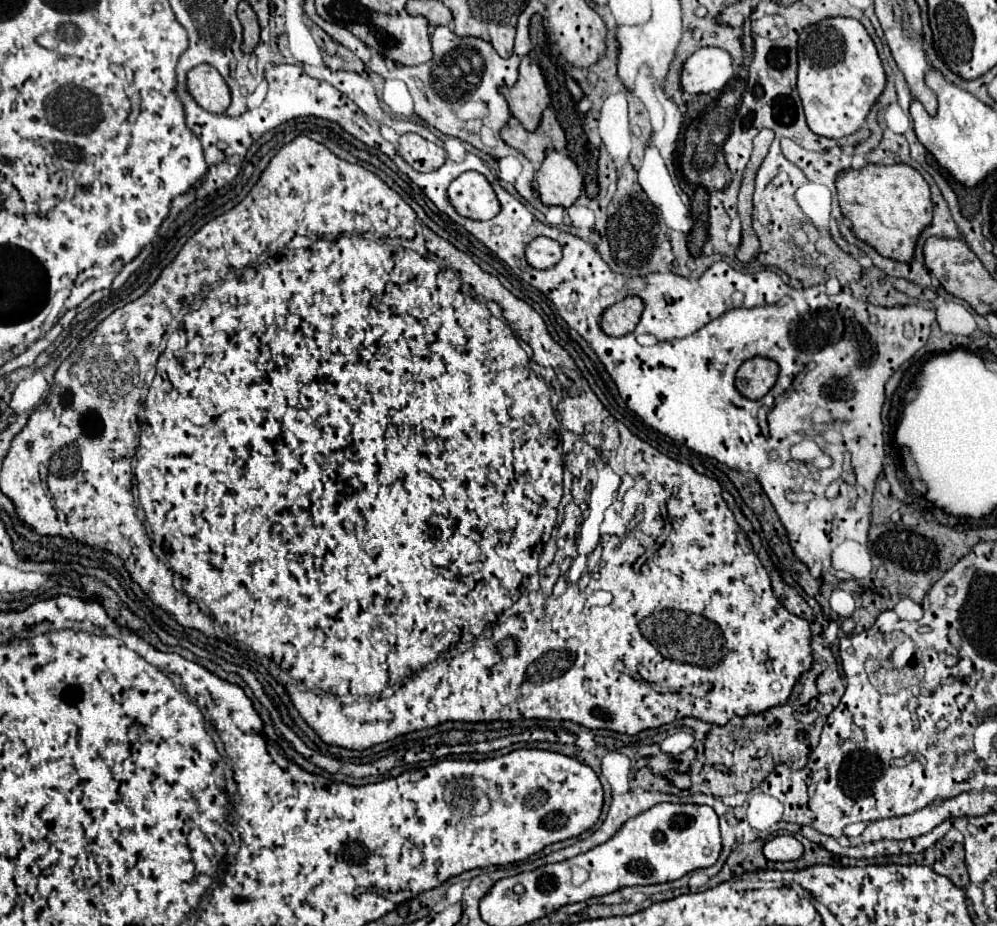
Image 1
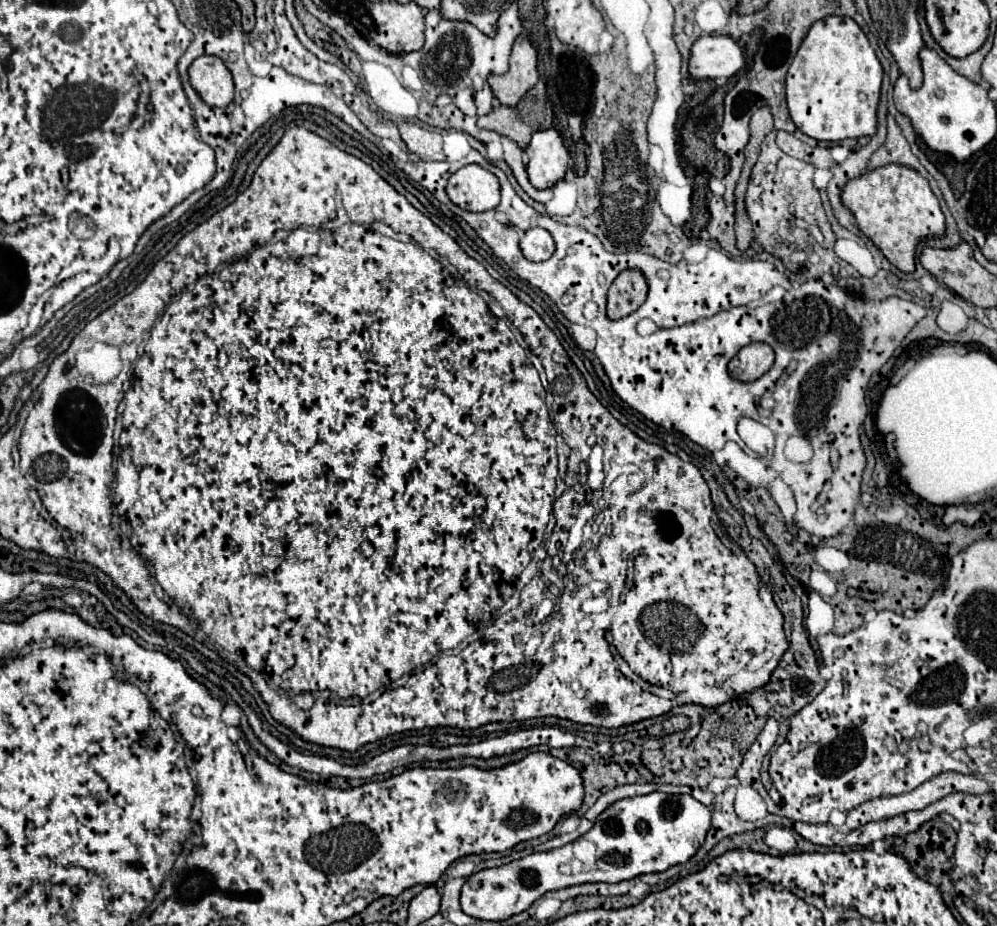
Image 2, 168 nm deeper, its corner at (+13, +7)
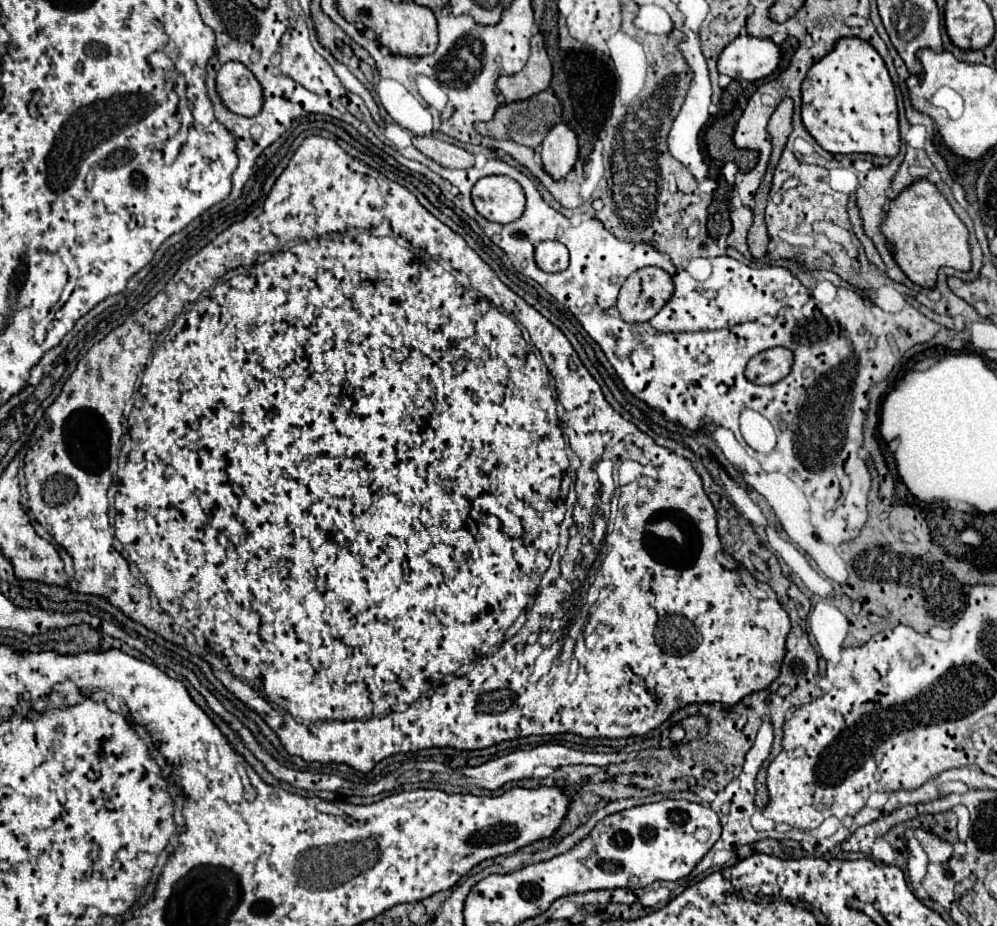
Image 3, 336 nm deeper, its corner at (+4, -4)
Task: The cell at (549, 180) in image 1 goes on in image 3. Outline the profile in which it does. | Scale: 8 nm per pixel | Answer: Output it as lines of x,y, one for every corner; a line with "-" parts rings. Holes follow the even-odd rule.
559,123
547,133
545,141
541,143
543,169
551,175
553,181
561,181
577,163
577,153
579,147
575,133
567,125

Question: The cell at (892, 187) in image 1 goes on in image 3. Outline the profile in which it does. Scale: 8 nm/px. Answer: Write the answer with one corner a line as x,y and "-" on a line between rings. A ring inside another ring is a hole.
927,179
919,181
919,185
911,185
911,189
903,189
899,197
889,201
881,233
889,243
893,259
915,285
935,287
937,269
943,265
957,271
967,271
971,267
967,229
953,213
947,199

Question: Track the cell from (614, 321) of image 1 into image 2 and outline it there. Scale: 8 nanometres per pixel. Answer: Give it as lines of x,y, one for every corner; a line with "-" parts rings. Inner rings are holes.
624,270
608,290
608,318
620,320
642,306
648,294
648,282
640,270

